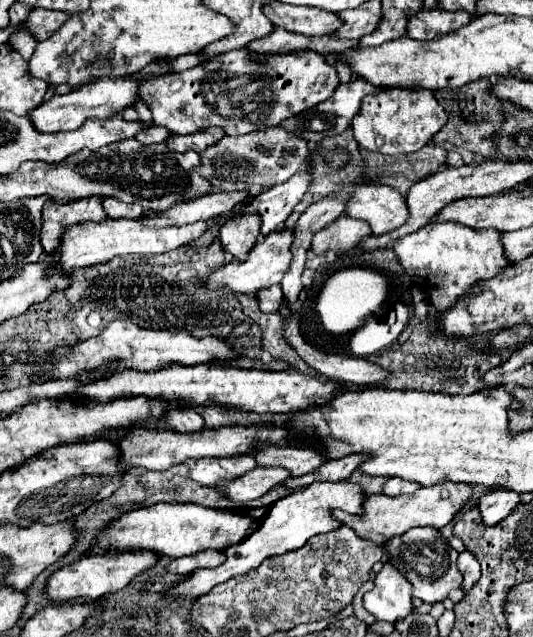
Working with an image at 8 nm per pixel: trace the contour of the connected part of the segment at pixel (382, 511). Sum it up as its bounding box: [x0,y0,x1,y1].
[335,482,473,544]

